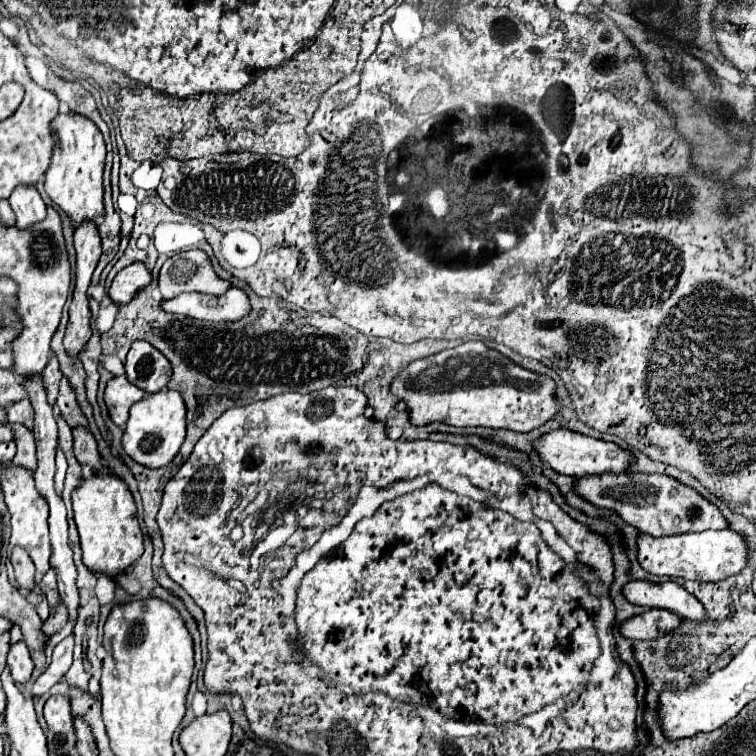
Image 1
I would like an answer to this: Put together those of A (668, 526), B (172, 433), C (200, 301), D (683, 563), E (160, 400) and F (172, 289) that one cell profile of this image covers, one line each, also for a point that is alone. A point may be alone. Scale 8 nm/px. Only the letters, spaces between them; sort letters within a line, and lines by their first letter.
A
B E
C
D
F

